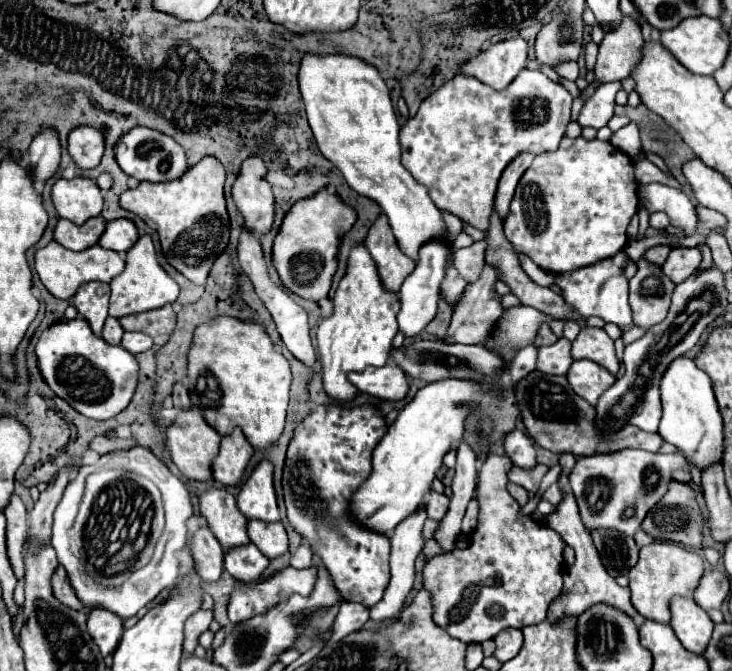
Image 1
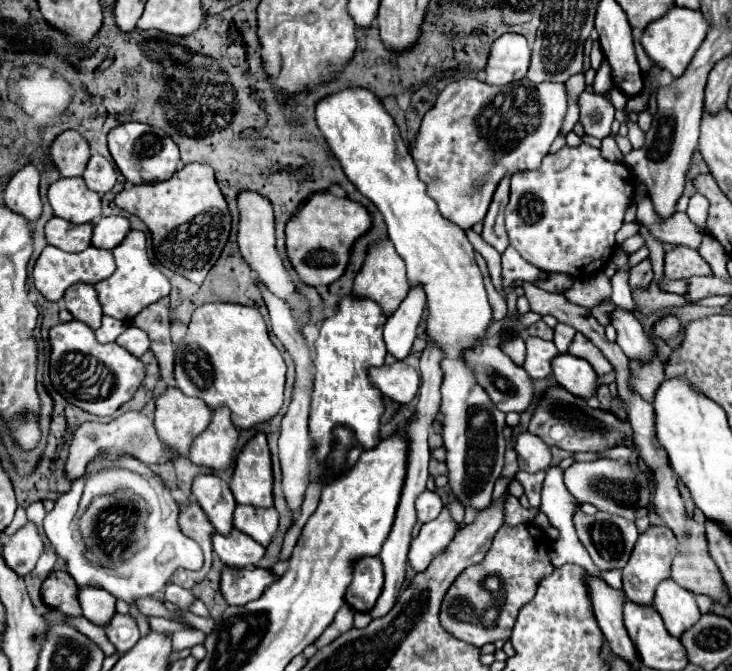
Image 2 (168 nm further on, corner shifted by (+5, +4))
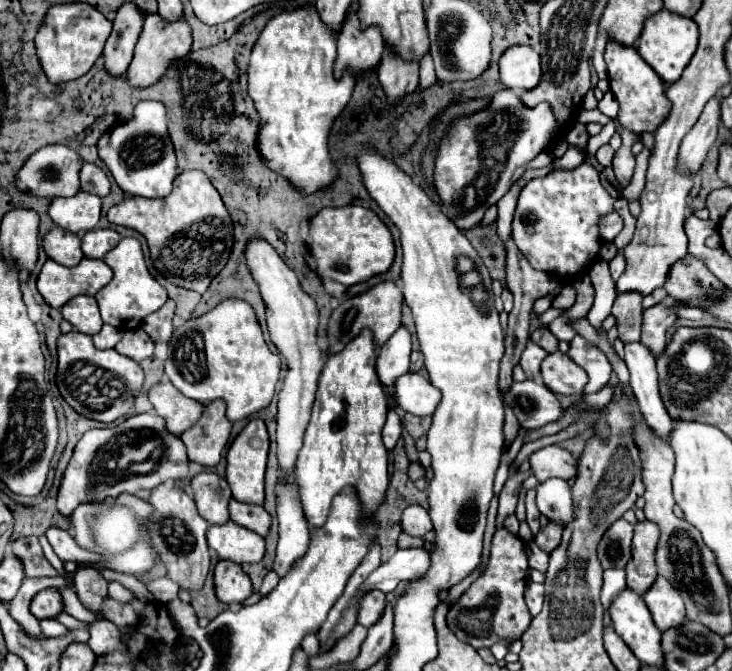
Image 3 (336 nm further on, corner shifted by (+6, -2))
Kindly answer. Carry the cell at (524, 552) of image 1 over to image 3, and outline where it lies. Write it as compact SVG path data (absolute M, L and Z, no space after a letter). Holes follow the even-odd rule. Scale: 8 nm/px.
M505 527L497 529L491 543L489 565L485 573L471 583L471 587L455 601L447 613L447 625L457 639L469 643L475 649L491 647L505 639L519 639L531 623L531 613L525 605L523 591L527 585L527 551L525 543L509 533Z

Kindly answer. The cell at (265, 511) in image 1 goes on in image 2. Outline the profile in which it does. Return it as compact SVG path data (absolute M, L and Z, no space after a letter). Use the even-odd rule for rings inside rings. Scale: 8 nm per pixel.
M256 433L238 453L230 489L242 505L272 507L272 465L264 433Z

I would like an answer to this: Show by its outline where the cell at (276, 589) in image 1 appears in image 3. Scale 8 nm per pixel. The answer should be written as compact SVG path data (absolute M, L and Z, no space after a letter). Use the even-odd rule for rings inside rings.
M219 561L215 567L215 593L219 601L227 605L243 603L253 593L253 585L247 573L235 563Z

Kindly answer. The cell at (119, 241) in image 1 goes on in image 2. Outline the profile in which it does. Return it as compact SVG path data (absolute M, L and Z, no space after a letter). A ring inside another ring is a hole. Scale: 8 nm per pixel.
M102 217L92 231L92 247L114 249L124 241L130 231L130 223L124 217Z

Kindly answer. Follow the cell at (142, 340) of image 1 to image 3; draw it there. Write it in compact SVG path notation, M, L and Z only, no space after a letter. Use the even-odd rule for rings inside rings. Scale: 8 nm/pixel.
M139 327L135 331L125 331L123 339L115 345L115 349L127 357L131 357L133 361L143 361L147 357L153 355L155 343L149 339L149 335Z

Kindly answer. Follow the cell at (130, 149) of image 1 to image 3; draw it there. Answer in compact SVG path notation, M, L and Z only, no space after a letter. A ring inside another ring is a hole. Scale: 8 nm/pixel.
M141 101L135 107L133 117L127 123L107 131L99 139L97 147L99 157L125 193L139 197L167 197L171 193L171 183L177 175L177 159L167 133L165 105L161 101Z

